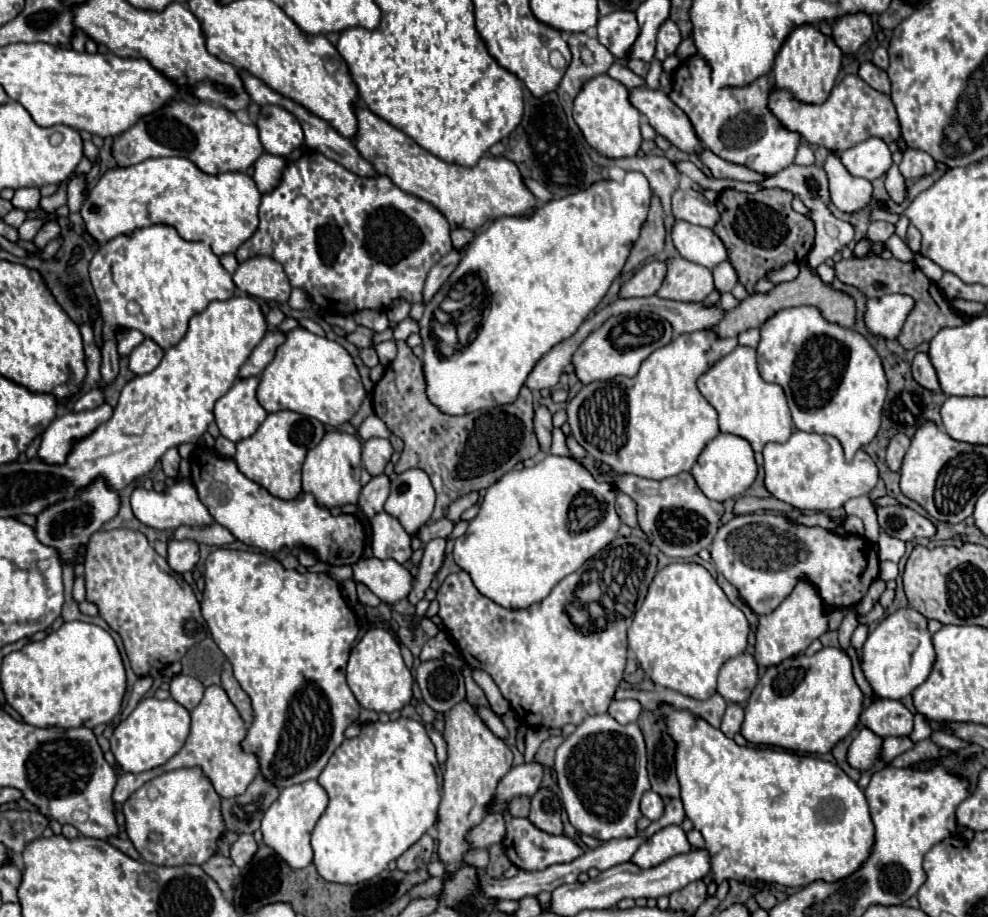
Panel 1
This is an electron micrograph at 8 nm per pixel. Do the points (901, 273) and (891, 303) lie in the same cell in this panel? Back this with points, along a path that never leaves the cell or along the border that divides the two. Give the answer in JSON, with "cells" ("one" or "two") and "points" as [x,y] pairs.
{"cells":"two","points":[[868,299],[881,298],[886,294],[897,293],[907,294],[914,298],[915,308],[908,314],[906,323],[897,339]]}

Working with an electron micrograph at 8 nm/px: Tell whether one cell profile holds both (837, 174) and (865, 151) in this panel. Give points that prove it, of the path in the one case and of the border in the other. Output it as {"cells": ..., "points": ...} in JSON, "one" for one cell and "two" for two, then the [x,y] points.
{"cells":"two","points":[[839,153],[842,166],[852,176],[862,177],[871,181]]}

